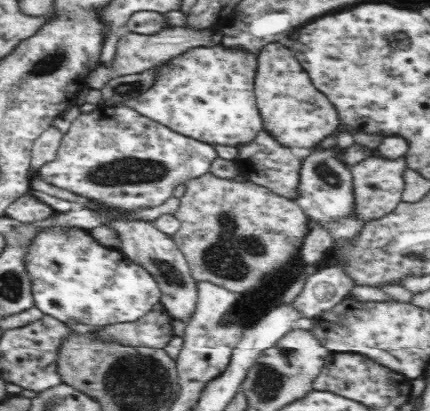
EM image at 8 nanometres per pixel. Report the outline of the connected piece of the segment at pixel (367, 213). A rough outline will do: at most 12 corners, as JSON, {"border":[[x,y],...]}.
{"border":[[405,157],[352,166],[355,214],[376,220],[402,200]]}

